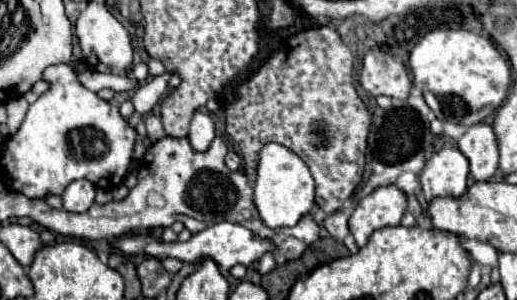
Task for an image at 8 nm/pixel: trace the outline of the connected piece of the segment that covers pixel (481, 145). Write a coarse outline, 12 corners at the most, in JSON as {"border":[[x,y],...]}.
{"border":[[475,123],[457,141],[475,181],[489,181],[499,165],[497,139]]}

